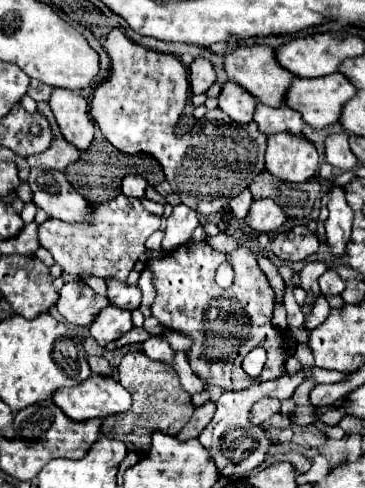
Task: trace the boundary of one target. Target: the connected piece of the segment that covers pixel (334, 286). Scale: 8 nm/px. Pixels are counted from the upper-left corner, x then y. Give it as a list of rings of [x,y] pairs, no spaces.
[[[326,270],[320,278],[318,278],[318,282],[320,282],[320,290],[322,290],[322,294],[324,296],[340,296],[342,292],[344,292],[344,288],[346,288],[346,282],[334,272],[334,270]]]

